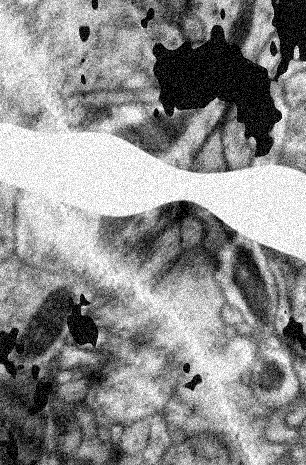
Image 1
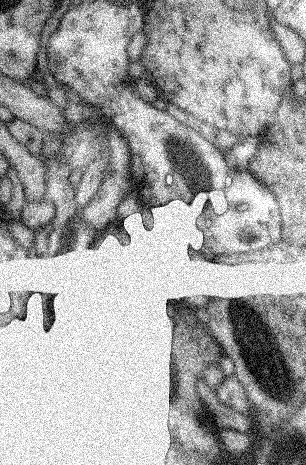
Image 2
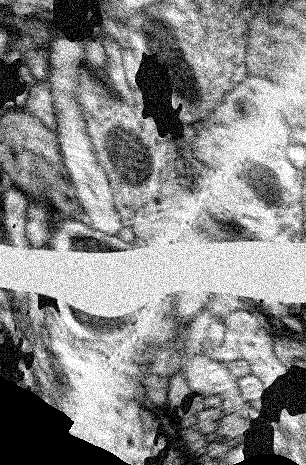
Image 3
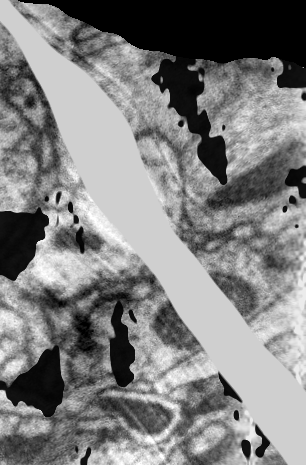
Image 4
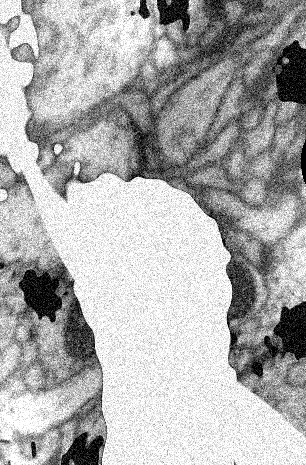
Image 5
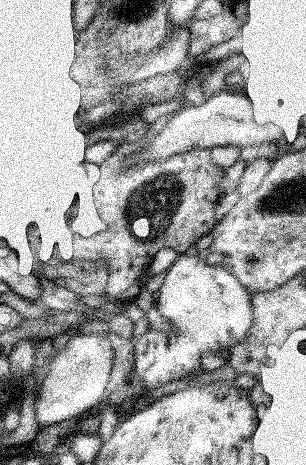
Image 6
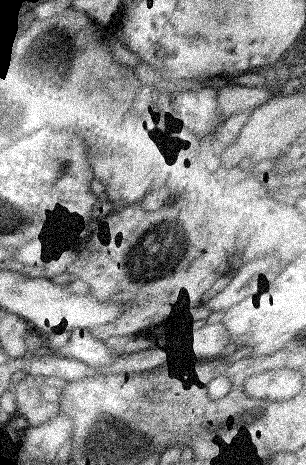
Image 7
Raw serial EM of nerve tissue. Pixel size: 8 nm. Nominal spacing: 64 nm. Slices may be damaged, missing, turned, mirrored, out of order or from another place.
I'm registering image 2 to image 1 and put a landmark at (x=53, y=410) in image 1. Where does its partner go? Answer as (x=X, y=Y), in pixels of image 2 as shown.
(x=250, y=458)

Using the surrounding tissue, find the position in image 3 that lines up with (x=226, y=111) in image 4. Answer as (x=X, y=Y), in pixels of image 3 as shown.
(x=237, y=31)

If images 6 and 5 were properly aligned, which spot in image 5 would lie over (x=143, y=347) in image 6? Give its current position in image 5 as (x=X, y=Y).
(x=124, y=161)

